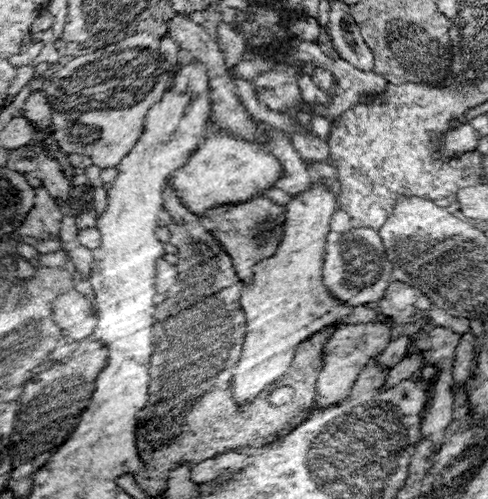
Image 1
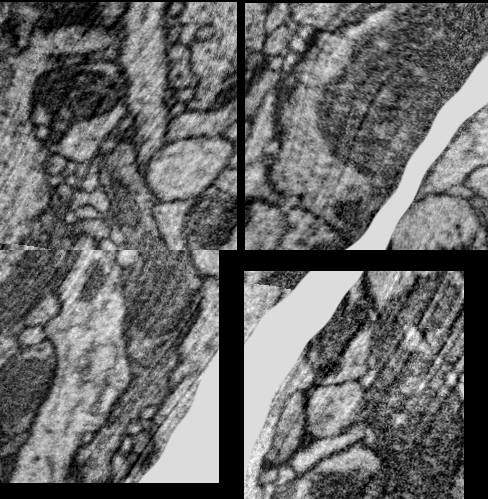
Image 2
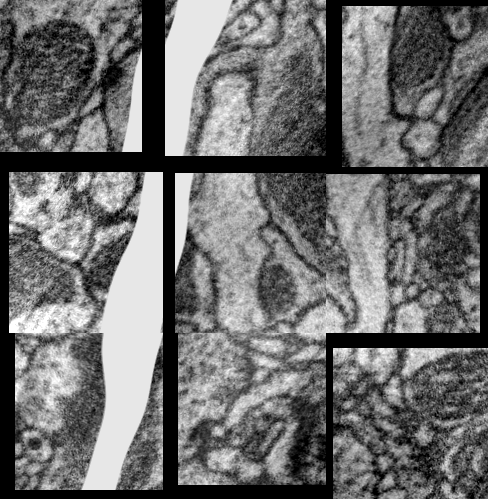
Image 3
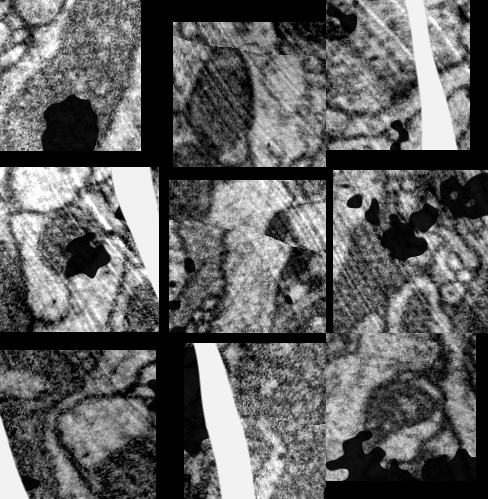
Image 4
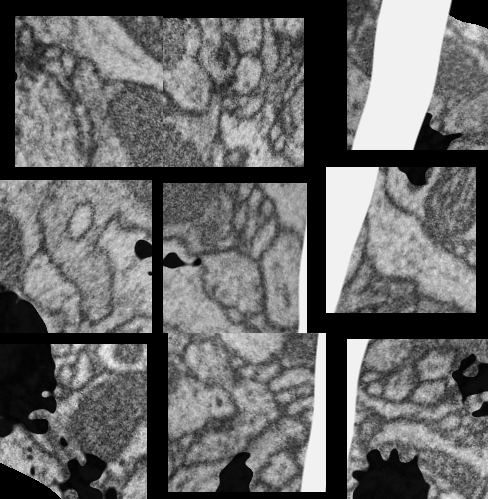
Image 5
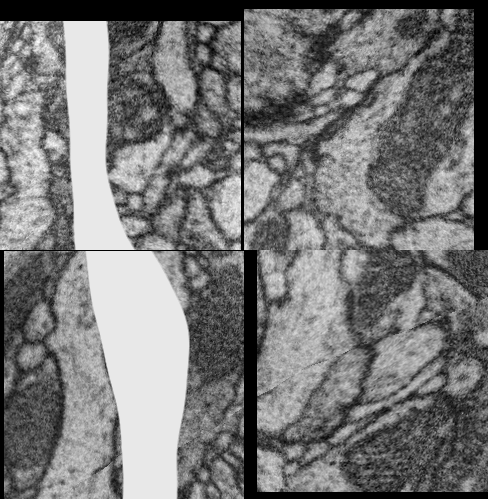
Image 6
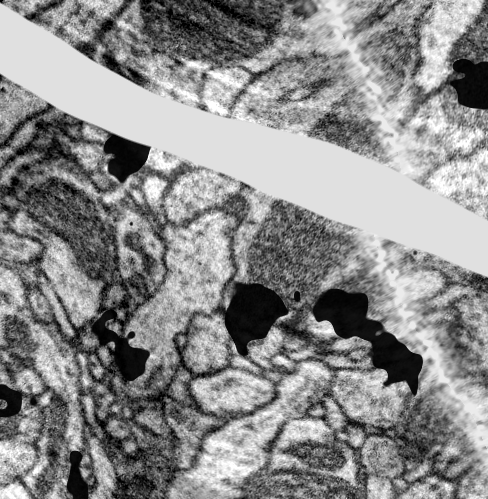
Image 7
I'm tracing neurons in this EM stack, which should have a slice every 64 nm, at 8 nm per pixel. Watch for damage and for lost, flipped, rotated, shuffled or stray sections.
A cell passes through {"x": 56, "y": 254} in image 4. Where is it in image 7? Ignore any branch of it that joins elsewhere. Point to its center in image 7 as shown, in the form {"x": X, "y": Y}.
{"x": 206, "y": 346}

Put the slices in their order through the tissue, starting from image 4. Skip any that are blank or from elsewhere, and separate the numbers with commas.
4, 2, 6, 3, 1, 5, 7

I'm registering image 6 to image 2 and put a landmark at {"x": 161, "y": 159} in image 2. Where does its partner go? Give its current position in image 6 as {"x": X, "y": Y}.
{"x": 226, "y": 196}

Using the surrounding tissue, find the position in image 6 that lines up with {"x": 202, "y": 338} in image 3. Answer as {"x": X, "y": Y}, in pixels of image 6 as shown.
{"x": 347, "y": 188}

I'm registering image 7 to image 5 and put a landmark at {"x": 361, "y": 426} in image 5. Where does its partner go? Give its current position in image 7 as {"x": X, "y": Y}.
{"x": 80, "y": 396}

